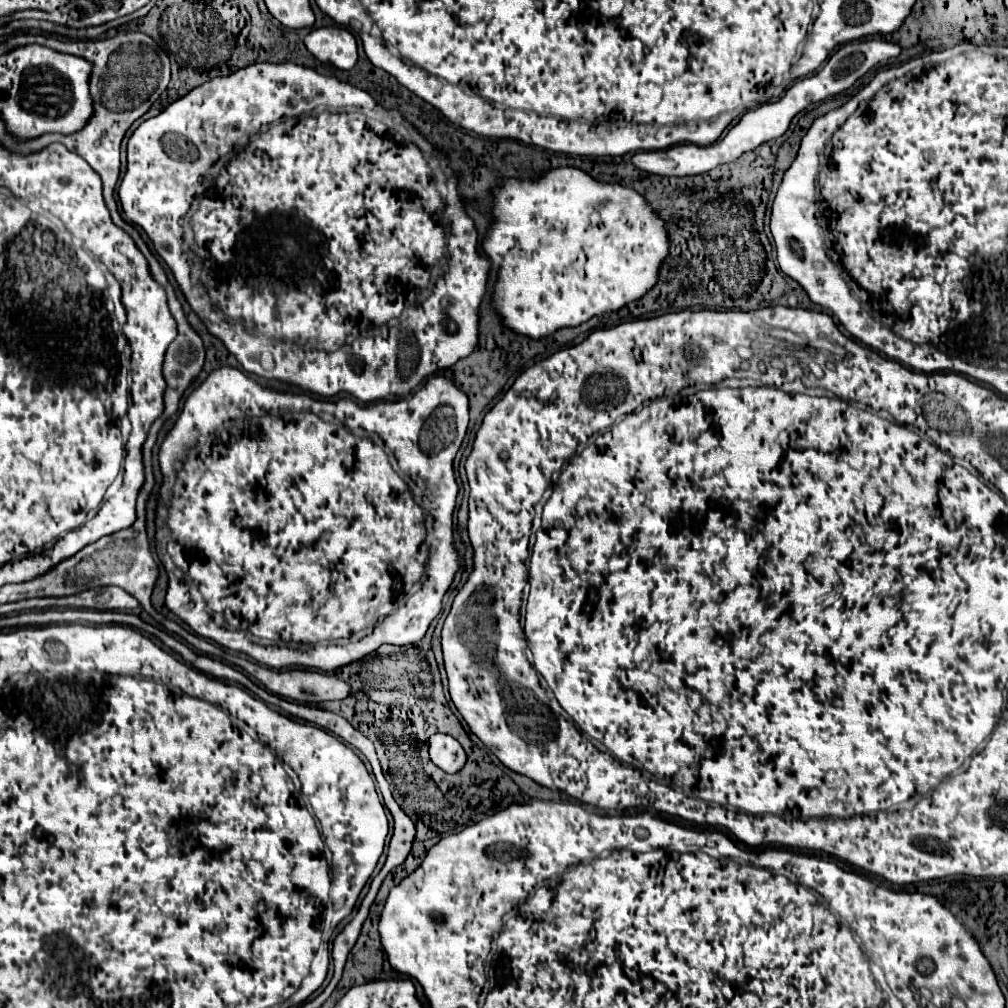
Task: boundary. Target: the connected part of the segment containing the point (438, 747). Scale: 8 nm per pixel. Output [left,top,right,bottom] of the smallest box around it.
[430,732,466,774]

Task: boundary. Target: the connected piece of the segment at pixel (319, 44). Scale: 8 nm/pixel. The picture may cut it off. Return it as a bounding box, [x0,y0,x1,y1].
[304,28,358,70]

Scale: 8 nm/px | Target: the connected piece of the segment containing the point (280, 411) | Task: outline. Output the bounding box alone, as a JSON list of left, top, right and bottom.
[155,366,470,672]

